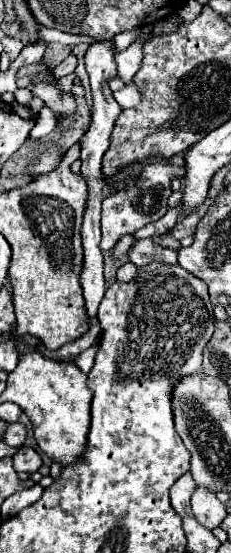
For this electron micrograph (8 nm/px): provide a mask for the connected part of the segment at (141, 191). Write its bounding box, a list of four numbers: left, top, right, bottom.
[102,154,184,250]

